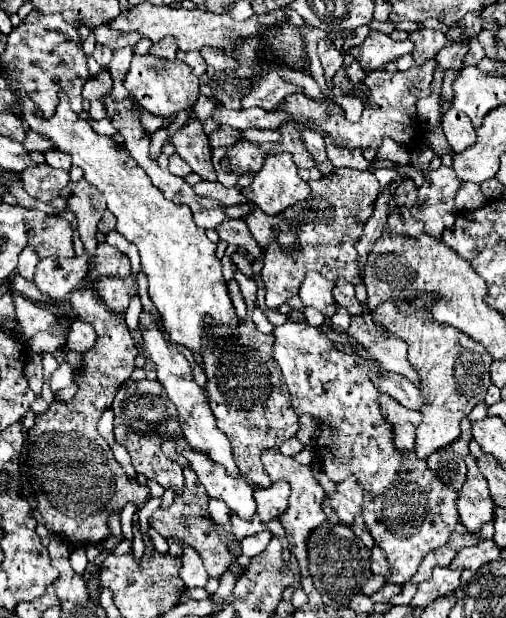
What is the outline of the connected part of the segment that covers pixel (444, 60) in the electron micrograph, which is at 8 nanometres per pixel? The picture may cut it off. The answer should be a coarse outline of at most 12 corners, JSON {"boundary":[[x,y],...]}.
{"boundary":[[465,28],[461,40],[437,56],[443,70],[461,70],[469,52]]}

